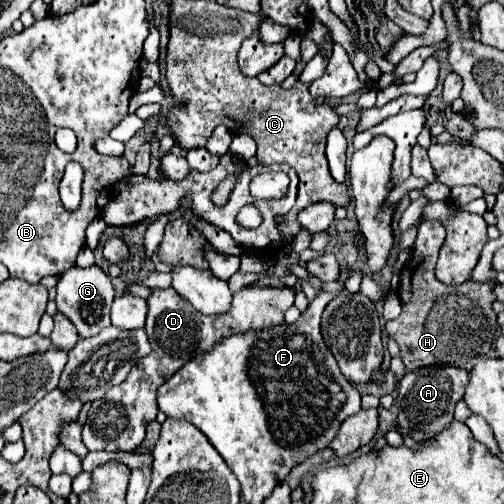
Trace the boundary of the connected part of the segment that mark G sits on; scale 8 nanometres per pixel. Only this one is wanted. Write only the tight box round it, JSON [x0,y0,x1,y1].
[57,264,115,336]

